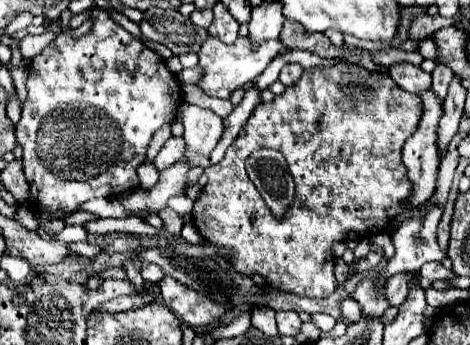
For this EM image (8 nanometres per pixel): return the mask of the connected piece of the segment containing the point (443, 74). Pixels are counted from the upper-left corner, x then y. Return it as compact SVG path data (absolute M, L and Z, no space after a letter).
M437 65L437 67L435 67L435 71L433 71L431 91L433 91L439 99L445 99L445 95L447 95L447 87L449 87L451 79L453 79L451 69L449 69L449 67L445 67L445 65Z

